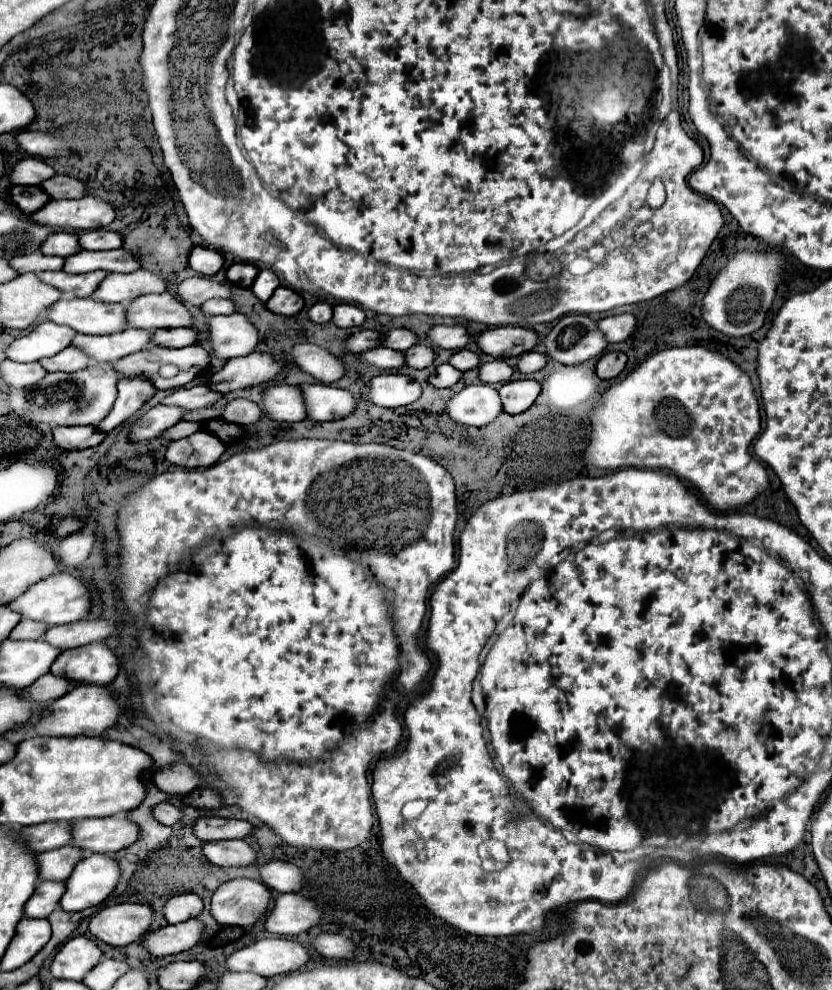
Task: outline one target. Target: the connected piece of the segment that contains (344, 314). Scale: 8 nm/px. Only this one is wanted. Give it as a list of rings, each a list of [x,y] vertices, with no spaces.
[[[350,303],[334,305],[332,323],[336,327],[360,327],[364,323],[364,311],[356,305],[350,305]]]

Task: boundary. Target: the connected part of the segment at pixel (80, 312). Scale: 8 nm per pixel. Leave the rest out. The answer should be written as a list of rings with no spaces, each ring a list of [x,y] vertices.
[[[58,299],[46,317],[58,325],[68,325],[86,335],[108,335],[126,329],[124,305],[100,303],[94,299]]]

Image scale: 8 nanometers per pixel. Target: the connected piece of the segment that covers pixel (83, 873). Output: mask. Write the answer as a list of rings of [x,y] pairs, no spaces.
[[[88,855],[80,859],[66,879],[66,891],[60,899],[60,907],[66,911],[82,911],[102,903],[120,877],[118,863],[110,855]]]

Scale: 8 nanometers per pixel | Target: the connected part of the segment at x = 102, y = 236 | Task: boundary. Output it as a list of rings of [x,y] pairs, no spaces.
[[[96,229],[96,231],[84,231],[78,233],[78,241],[82,249],[118,249],[122,247],[122,237],[108,229]]]

